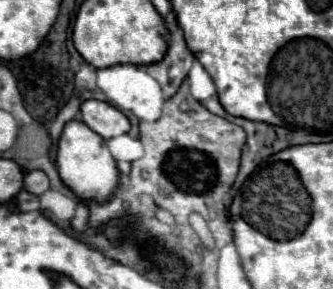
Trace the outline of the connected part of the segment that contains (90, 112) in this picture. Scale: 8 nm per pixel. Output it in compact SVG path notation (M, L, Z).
M86 100L86 102L82 102L80 112L82 112L82 122L90 130L100 134L104 140L126 134L130 130L128 118L108 102Z

